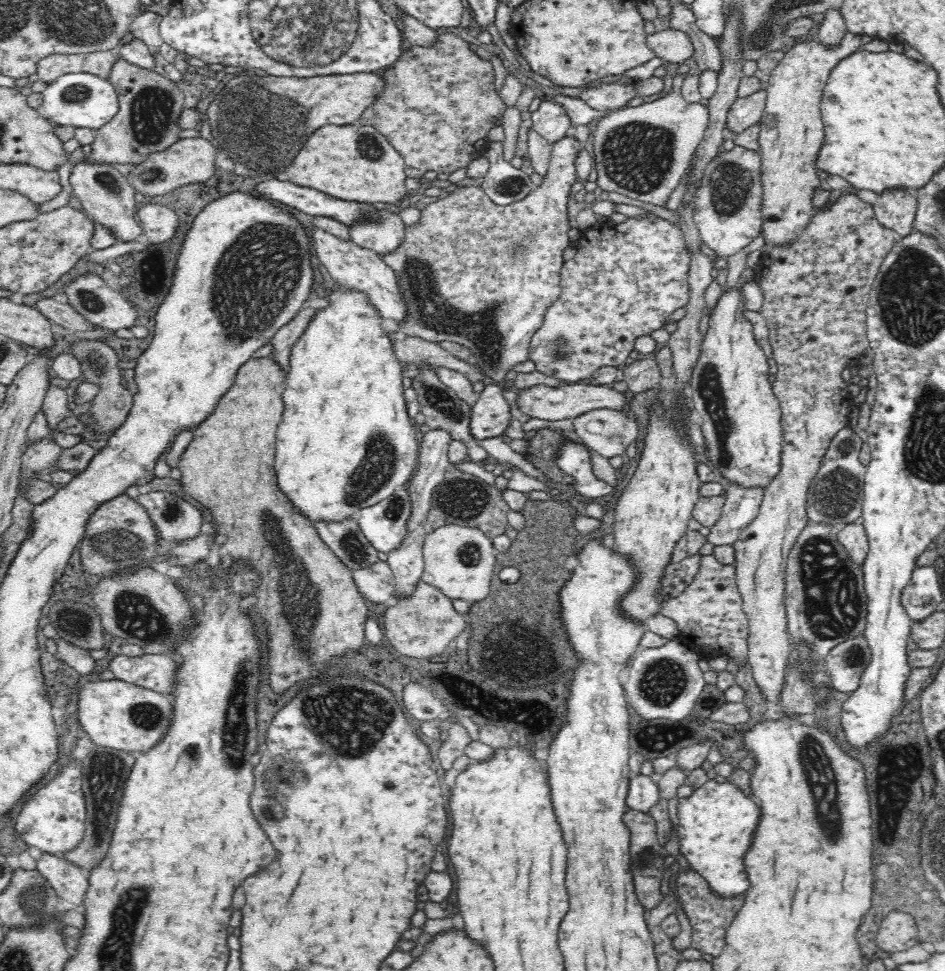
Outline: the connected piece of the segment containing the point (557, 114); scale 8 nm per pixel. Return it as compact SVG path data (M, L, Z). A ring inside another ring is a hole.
M542 101L538 110L531 112L532 125L550 144L571 134L570 117L560 103Z

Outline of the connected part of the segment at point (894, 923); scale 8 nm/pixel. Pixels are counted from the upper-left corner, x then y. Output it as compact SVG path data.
M891 912L881 922L874 941L880 950L902 952L918 943L918 928L909 913Z

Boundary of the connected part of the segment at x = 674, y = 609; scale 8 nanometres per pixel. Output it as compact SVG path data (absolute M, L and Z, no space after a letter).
M714 555L701 556L693 581L678 596L661 602L659 612L662 616L674 620L679 640L690 646L692 651L708 657L727 656L728 660L735 662L738 668L747 663L749 620L743 611L743 600L737 587L733 564L720 564Z

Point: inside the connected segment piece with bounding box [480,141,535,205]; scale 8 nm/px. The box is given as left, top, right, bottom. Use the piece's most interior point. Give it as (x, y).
(504, 184)

